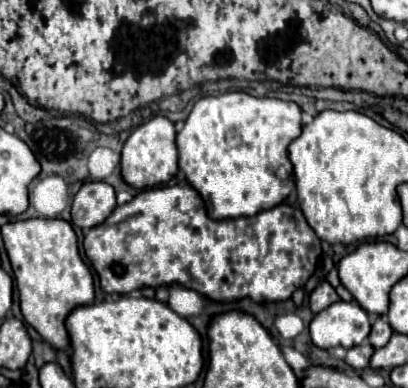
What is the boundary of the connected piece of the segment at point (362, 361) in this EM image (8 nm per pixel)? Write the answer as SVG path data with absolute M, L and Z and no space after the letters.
M364 341L364 343L348 349L344 361L346 361L350 367L354 367L354 369L364 369L364 367L368 367L368 361L370 361L372 353L374 353L374 347L372 347L368 341Z

